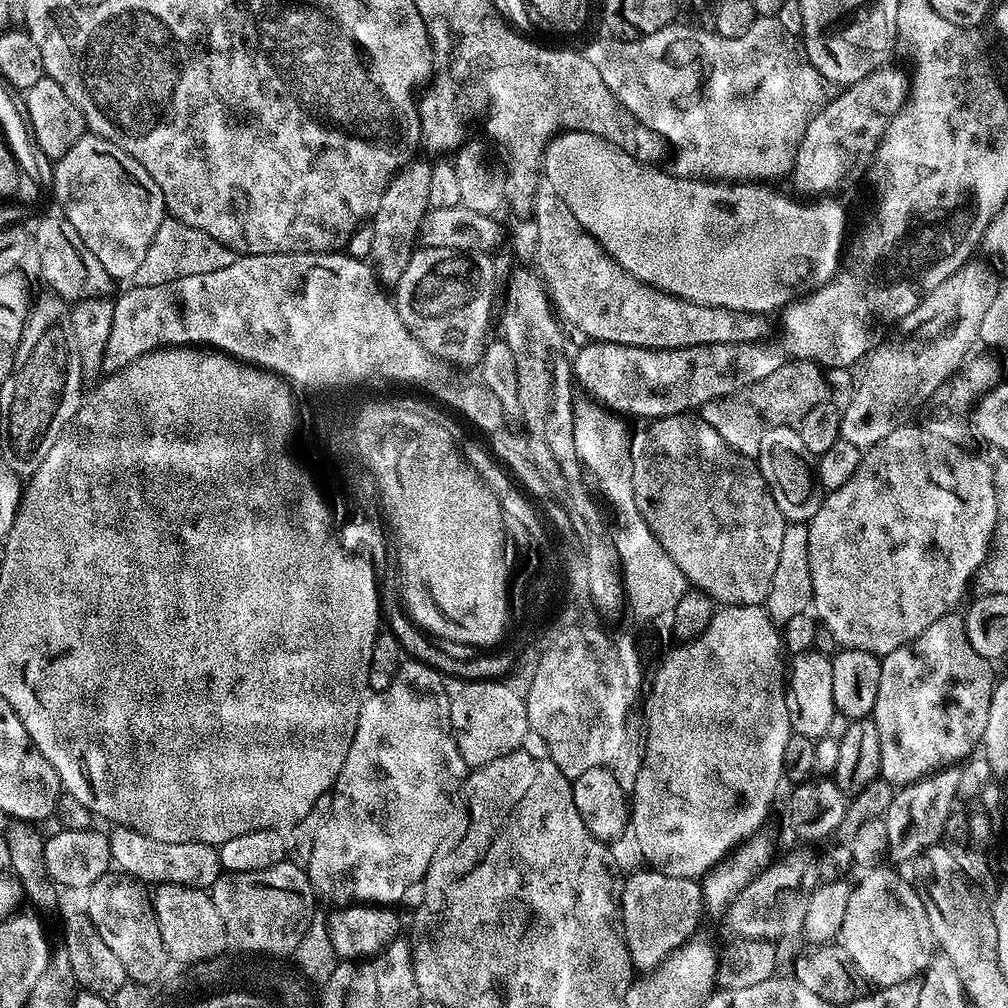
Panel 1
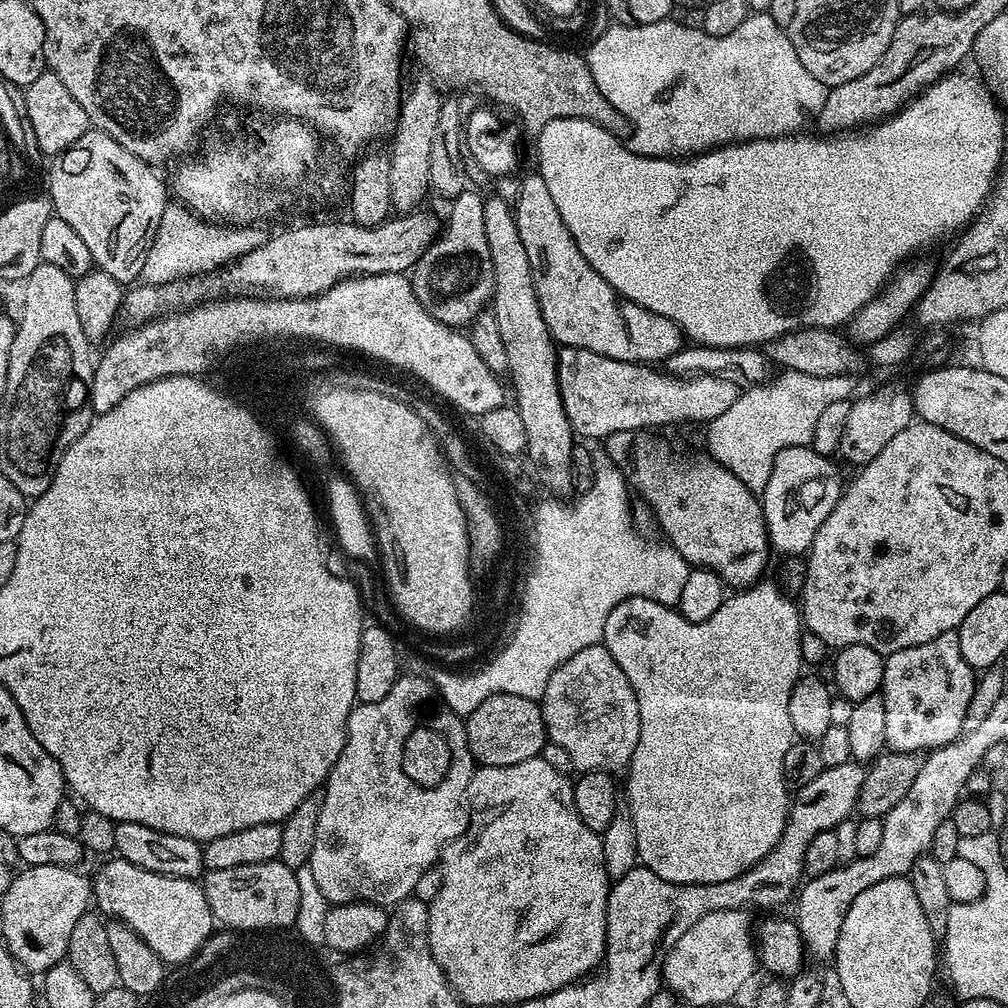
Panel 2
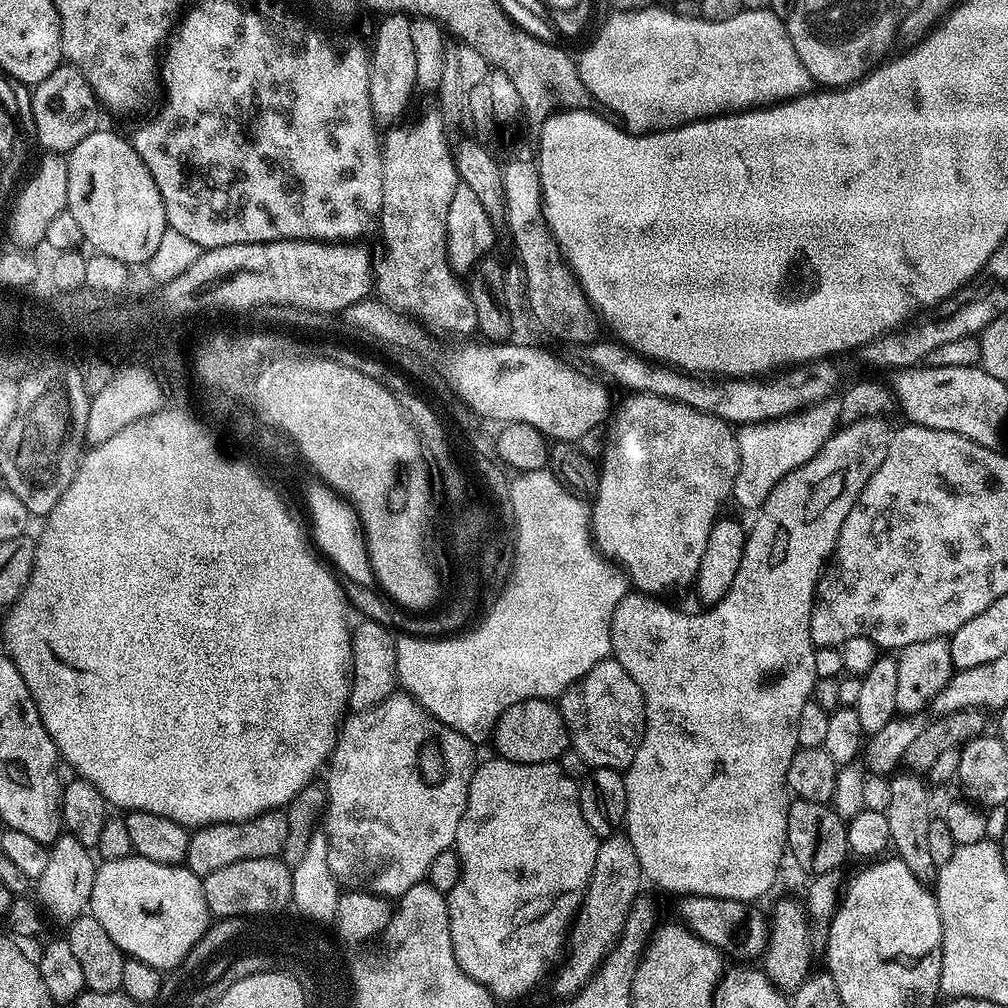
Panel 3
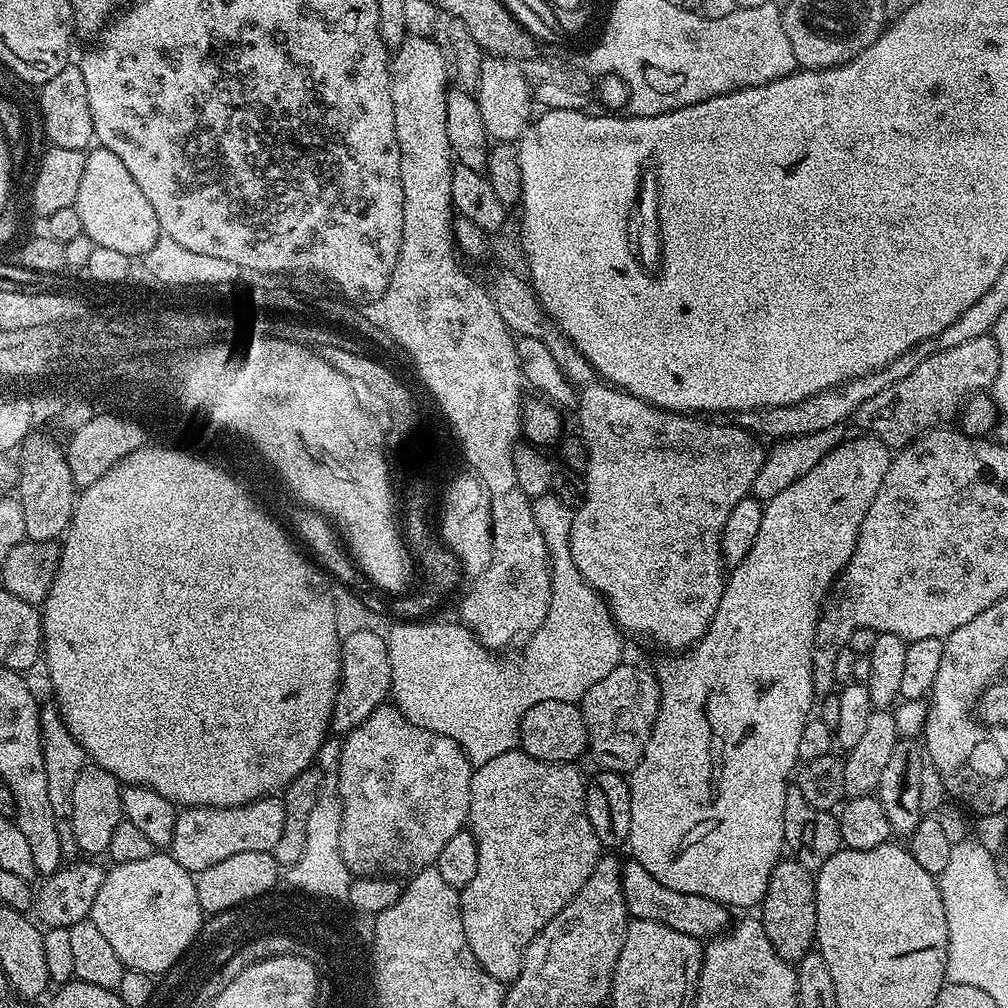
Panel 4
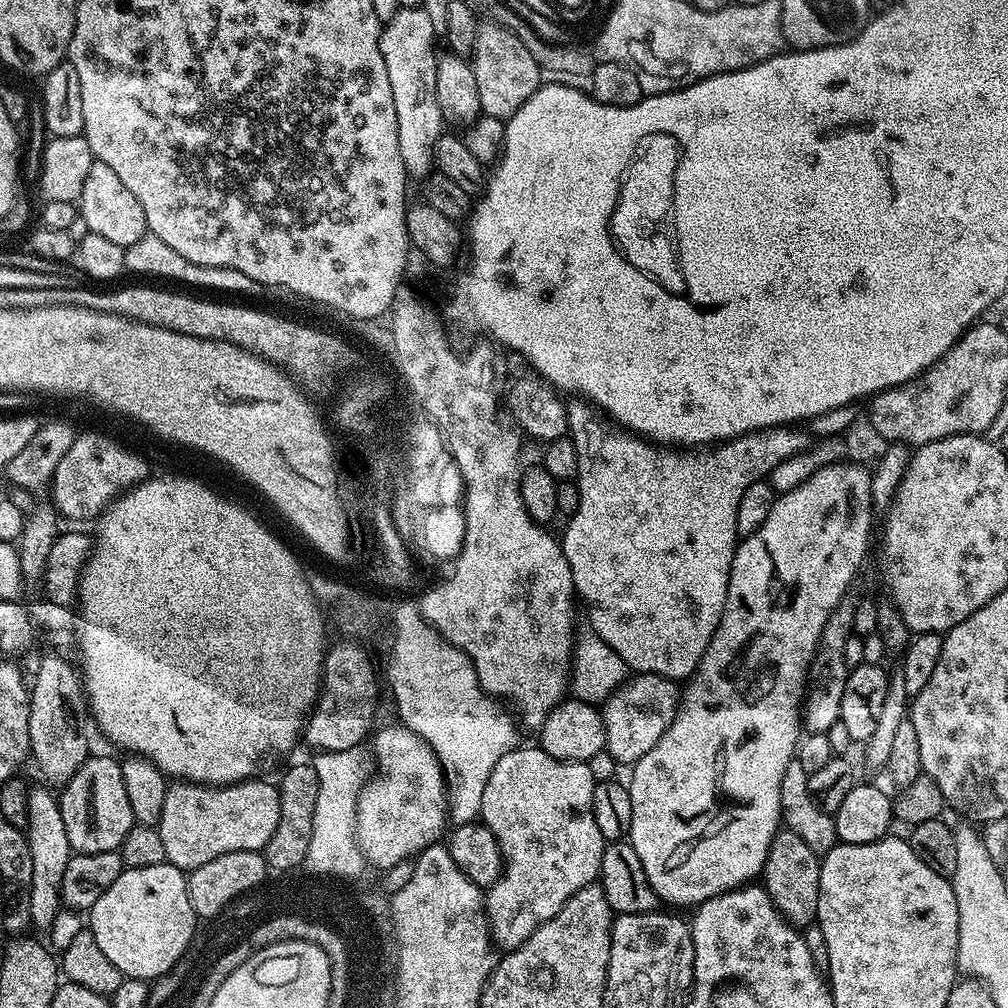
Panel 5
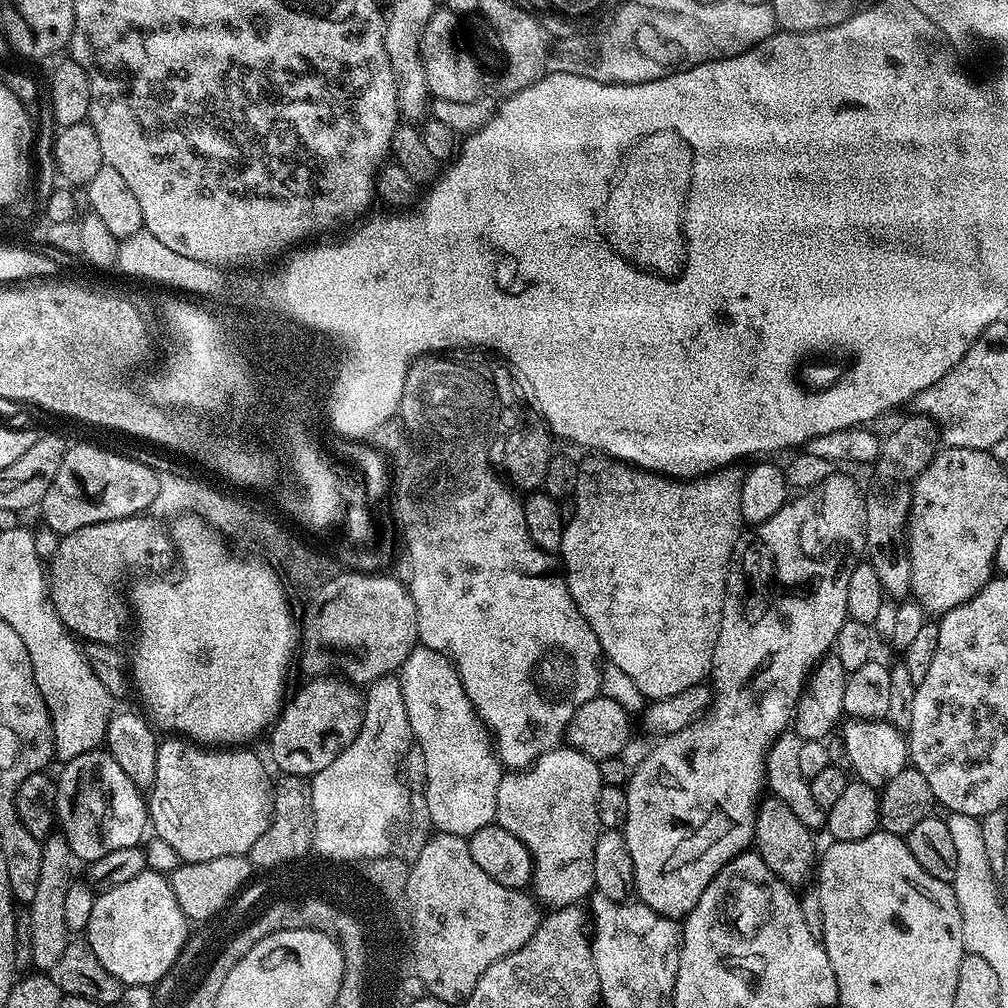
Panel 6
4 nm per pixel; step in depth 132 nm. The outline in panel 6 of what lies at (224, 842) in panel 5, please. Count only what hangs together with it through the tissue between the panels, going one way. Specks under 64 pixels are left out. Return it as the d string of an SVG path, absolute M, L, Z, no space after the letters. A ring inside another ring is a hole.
M164 738L156 745L157 762L154 766L154 782L146 796L148 806L148 818L151 831L161 840L167 842L169 846L174 846L178 850L181 861L193 864L194 862L206 862L210 858L226 858L227 856L247 856L248 851L266 834L266 826L270 826L272 821L272 789L273 781L268 781L268 772L264 769L264 764L252 752L247 752L244 746L201 746L196 742L189 742L184 738Z

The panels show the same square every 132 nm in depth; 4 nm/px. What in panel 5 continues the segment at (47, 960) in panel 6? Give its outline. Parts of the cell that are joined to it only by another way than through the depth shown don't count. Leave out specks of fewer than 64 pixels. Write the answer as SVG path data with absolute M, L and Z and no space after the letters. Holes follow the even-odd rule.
M33 787L28 795L30 818L26 835L30 842L30 859L34 861L34 874L31 884L27 885L30 894L30 918L32 928L47 930L54 926L54 918L62 907L61 888L67 863L70 862L73 851L70 838L66 838L66 825L62 822L60 801L55 795L47 792L47 787Z

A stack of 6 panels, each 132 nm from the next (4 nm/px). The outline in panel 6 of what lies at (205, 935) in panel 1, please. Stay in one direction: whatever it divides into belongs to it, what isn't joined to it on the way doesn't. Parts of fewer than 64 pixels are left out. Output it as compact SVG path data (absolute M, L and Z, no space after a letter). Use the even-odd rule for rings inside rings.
M145 870L138 874L136 878L132 878L130 882L114 884L105 887L105 889L104 893L101 891L99 895L97 895L96 901L94 902L94 910L90 913L90 922L86 929L86 943L88 947L94 950L98 962L102 962L102 966L106 966L106 970L110 970L110 974L114 974L114 978L118 978L121 984L125 986L156 986L178 958L190 933L190 921L188 917L185 916L182 906L178 906L178 900L174 898L174 892L169 877L162 872Z

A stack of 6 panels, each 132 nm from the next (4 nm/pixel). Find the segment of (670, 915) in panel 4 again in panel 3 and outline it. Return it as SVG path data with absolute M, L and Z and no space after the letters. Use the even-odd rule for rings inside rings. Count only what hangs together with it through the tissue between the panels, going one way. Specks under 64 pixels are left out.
M684 896L681 899L680 916L685 928L702 939L704 943L719 949L725 957L737 956L737 961L752 962L763 957L764 947L768 945L769 917L764 916L742 900L727 900L713 896Z

